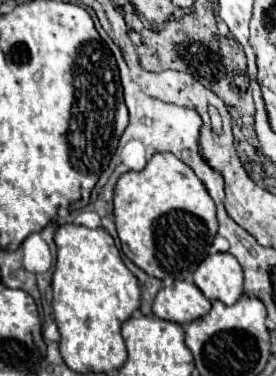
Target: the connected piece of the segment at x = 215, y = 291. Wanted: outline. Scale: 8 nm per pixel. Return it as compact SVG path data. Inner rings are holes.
M229 252L209 254L193 274L195 286L213 302L235 304L243 294L243 270Z

